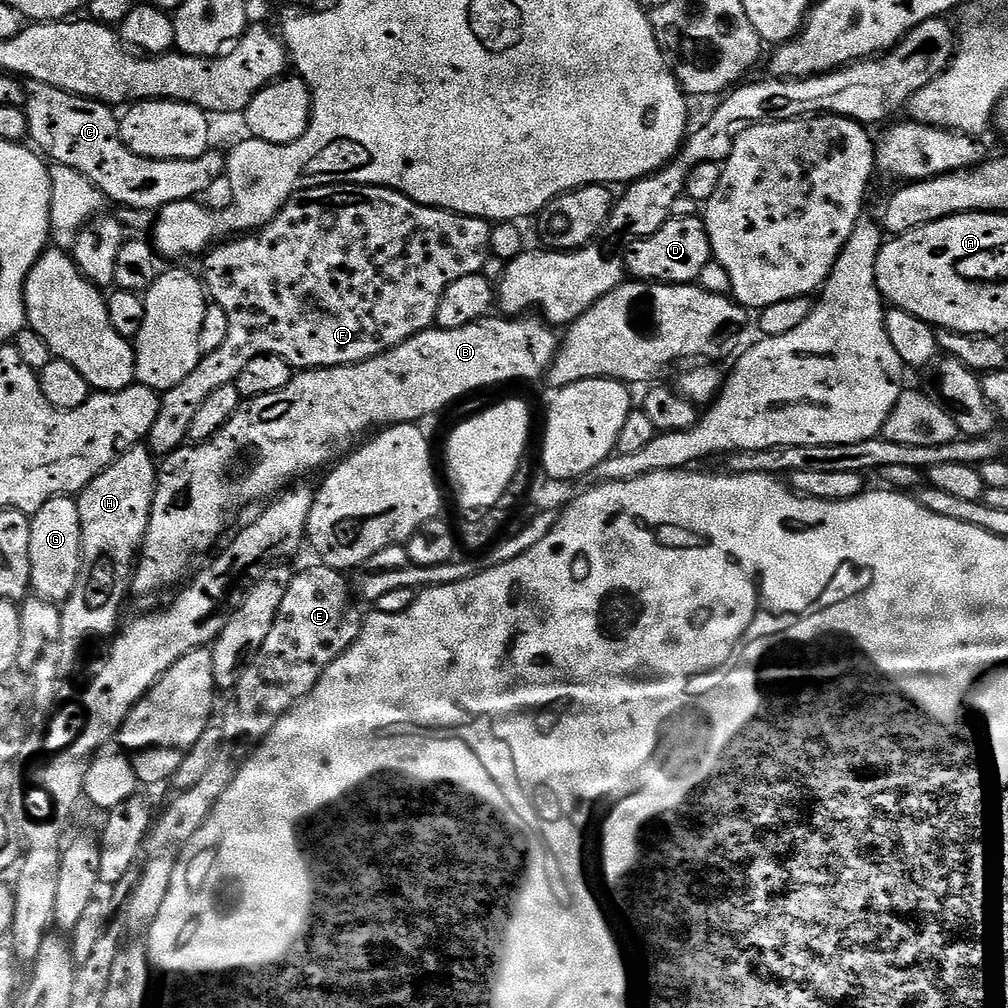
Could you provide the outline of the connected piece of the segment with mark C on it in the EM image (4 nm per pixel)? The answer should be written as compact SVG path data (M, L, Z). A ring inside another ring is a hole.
M37 80L27 81L23 85L23 89L24 102L22 107L28 119L31 143L53 165L61 164L80 171L111 203L113 200L114 203L121 204L121 209L136 209L140 212L155 213L157 210L165 208L167 204L173 204L179 200L196 200L219 176L221 179L225 175L225 157L219 156L215 150L203 152L198 158L186 158L185 160L159 160L158 158L146 158L134 154L134 150L130 150L122 142L117 113L112 113L115 111L100 100L76 96L72 92L55 88L46 82L38 82Z

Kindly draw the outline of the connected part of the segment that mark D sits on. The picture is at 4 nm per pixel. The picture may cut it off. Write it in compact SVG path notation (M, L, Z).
M699 215L673 216L645 240L632 240L624 257L624 267L629 277L647 280L654 284L690 284L699 281L702 266L713 259L710 238Z

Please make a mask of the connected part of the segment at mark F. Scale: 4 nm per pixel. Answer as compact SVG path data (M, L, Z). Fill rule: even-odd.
M327 184L317 188L308 188L305 192L298 192L291 200L284 203L284 208L271 222L262 229L251 234L241 235L233 239L232 244L224 252L224 257L215 264L210 258L204 260L205 272L202 277L211 299L222 310L226 310L226 319L230 322L230 330L226 334L226 342L218 346L218 350L205 352L200 357L198 366L178 382L169 392L163 393L160 397L160 409L158 418L154 418L154 426L148 434L146 447L153 457L163 458L169 456L174 450L183 448L188 440L188 431L198 414L198 406L218 390L218 386L235 384L238 374L242 374L246 362L250 358L258 358L262 354L274 354L282 358L287 364L292 365L296 370L307 370L310 368L333 368L334 366L346 366L366 362L402 342L406 338L414 338L414 334L424 332L433 327L438 314L438 302L442 302L442 294L446 294L446 286L450 282L458 282L458 278L467 276L479 276L485 271L488 260L492 256L490 238L492 237L493 225L489 221L477 216L460 216L456 212L448 212L445 208L431 208L425 204L414 202L409 196L395 192L393 188L379 188L377 184Z

